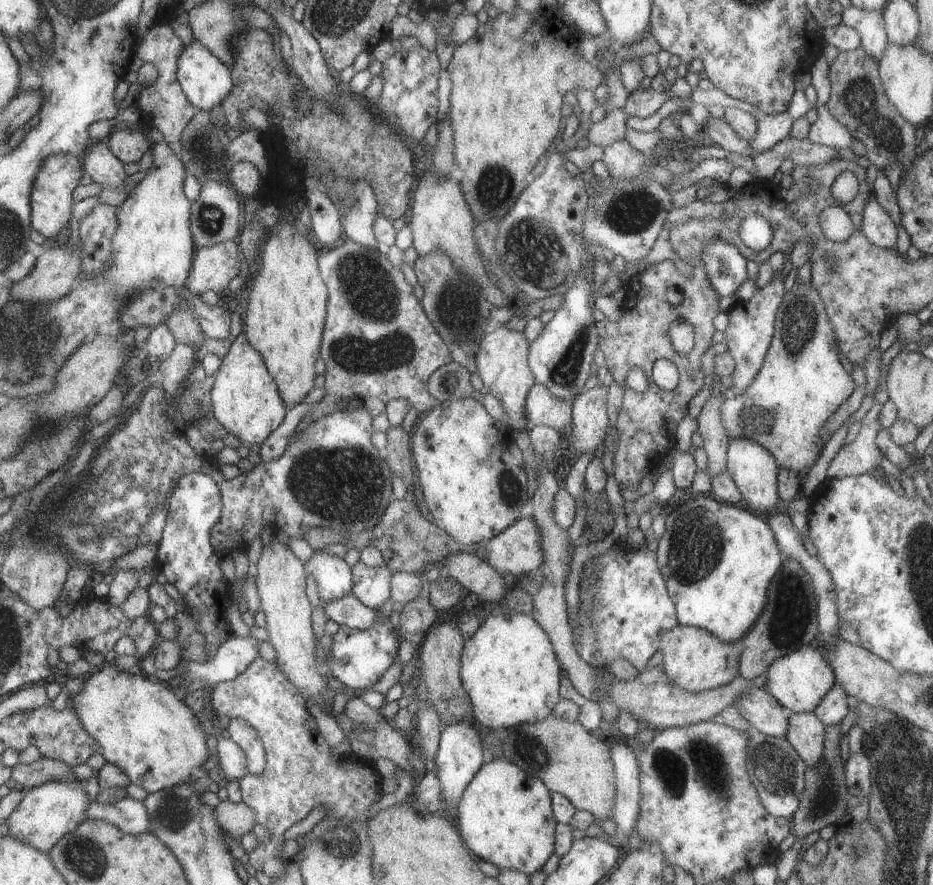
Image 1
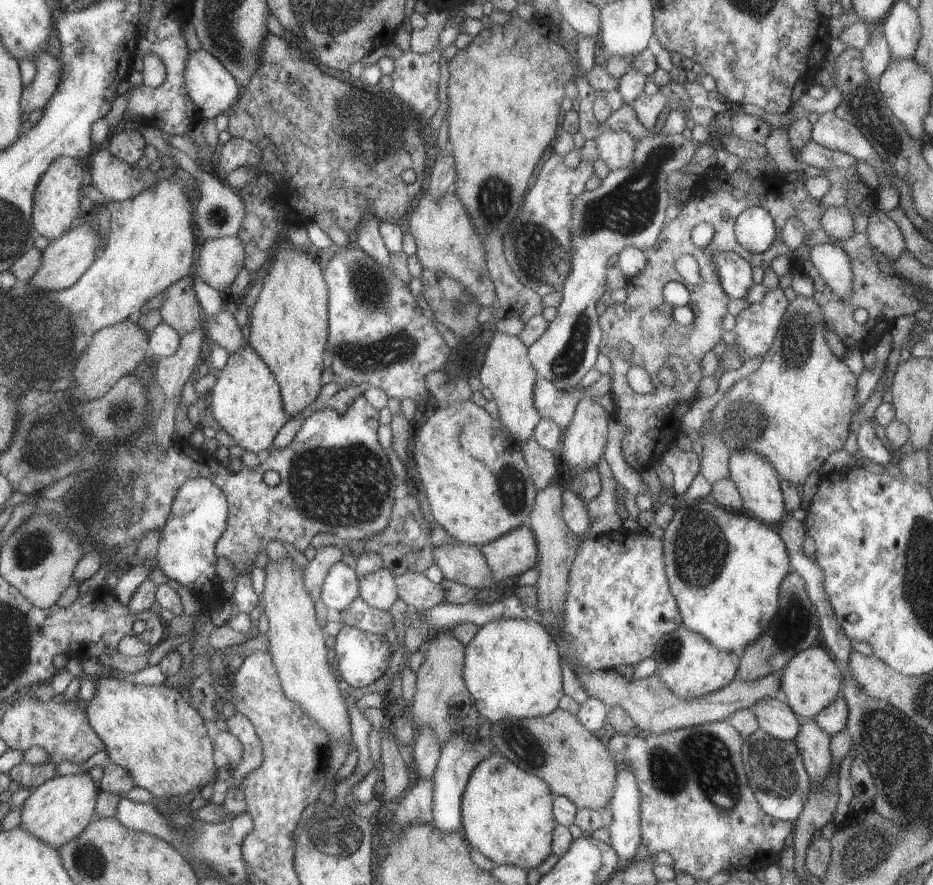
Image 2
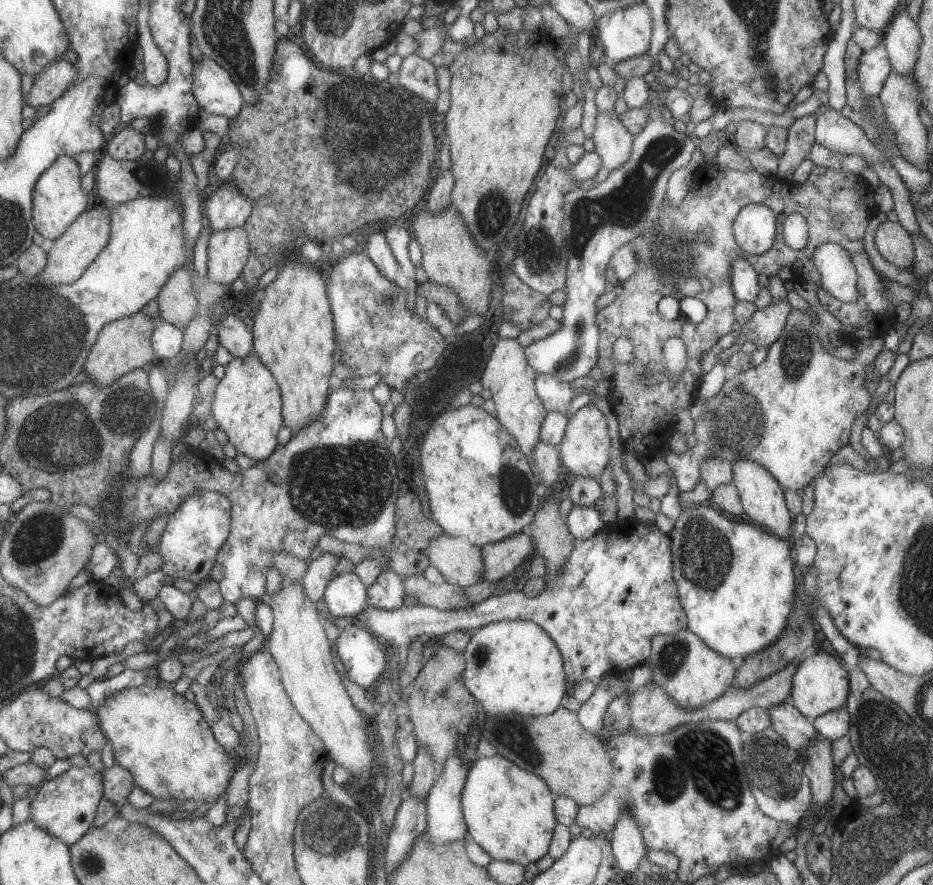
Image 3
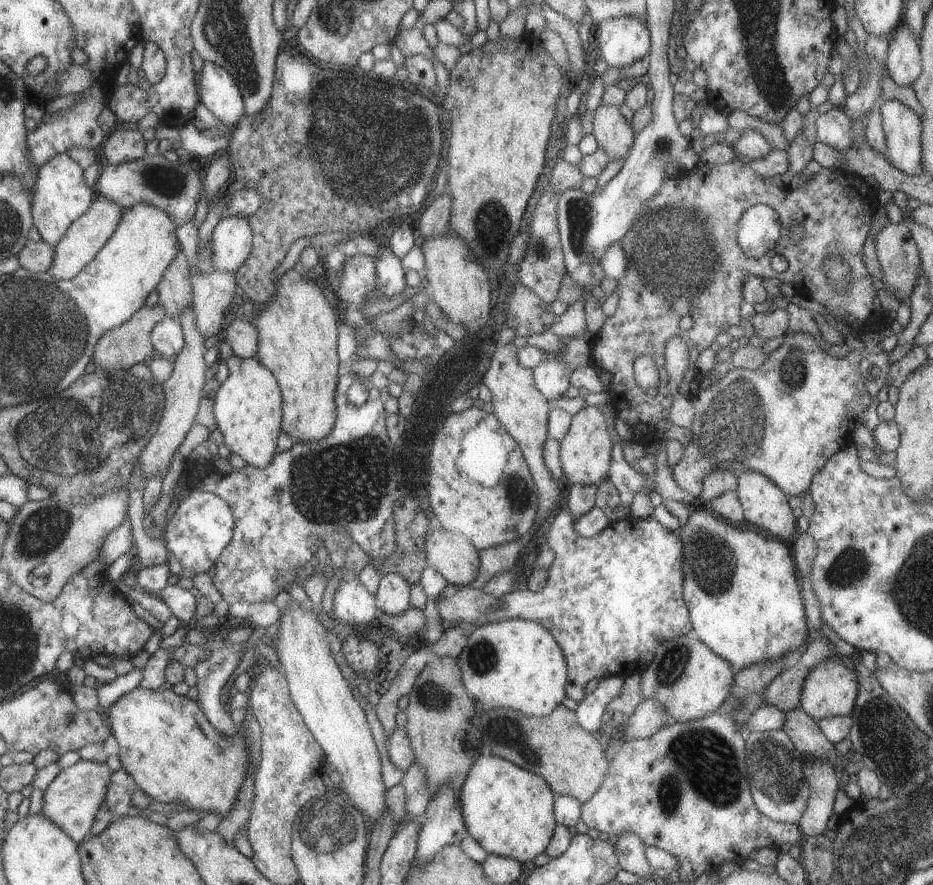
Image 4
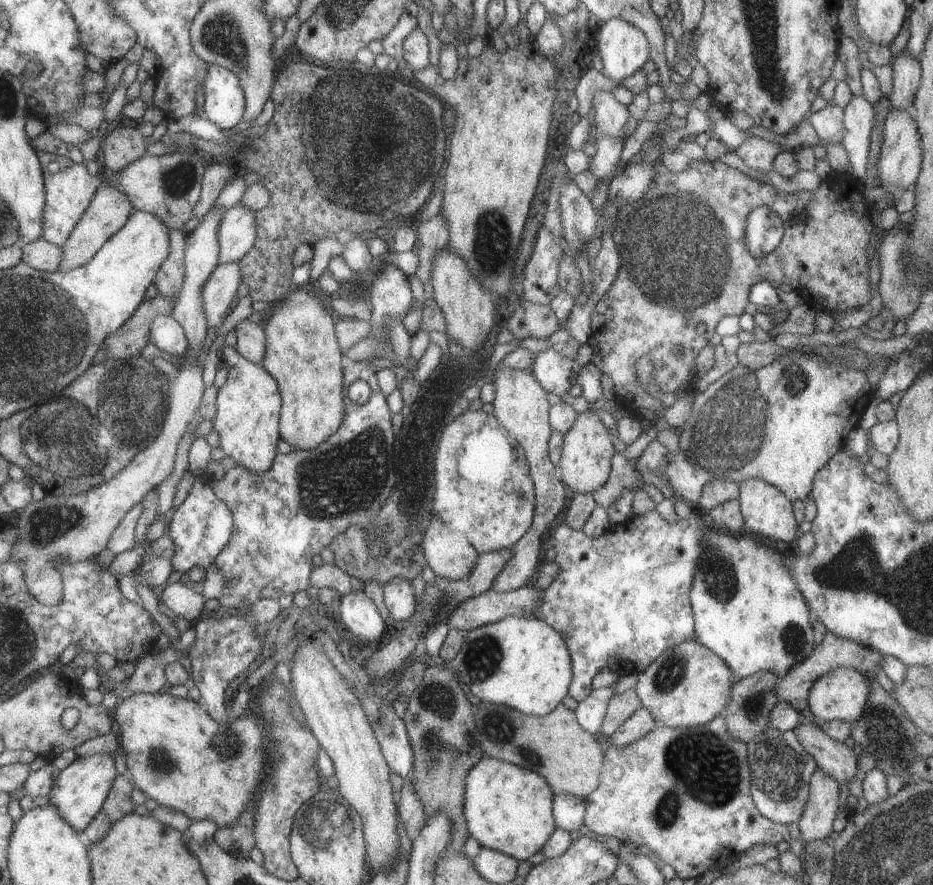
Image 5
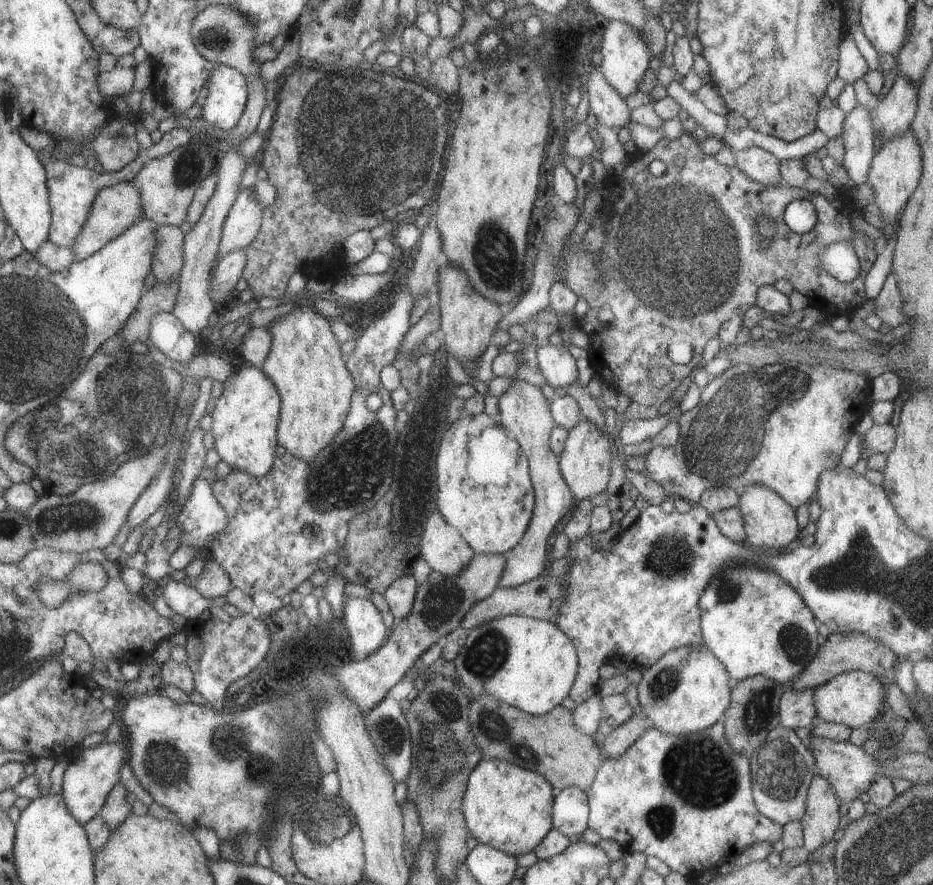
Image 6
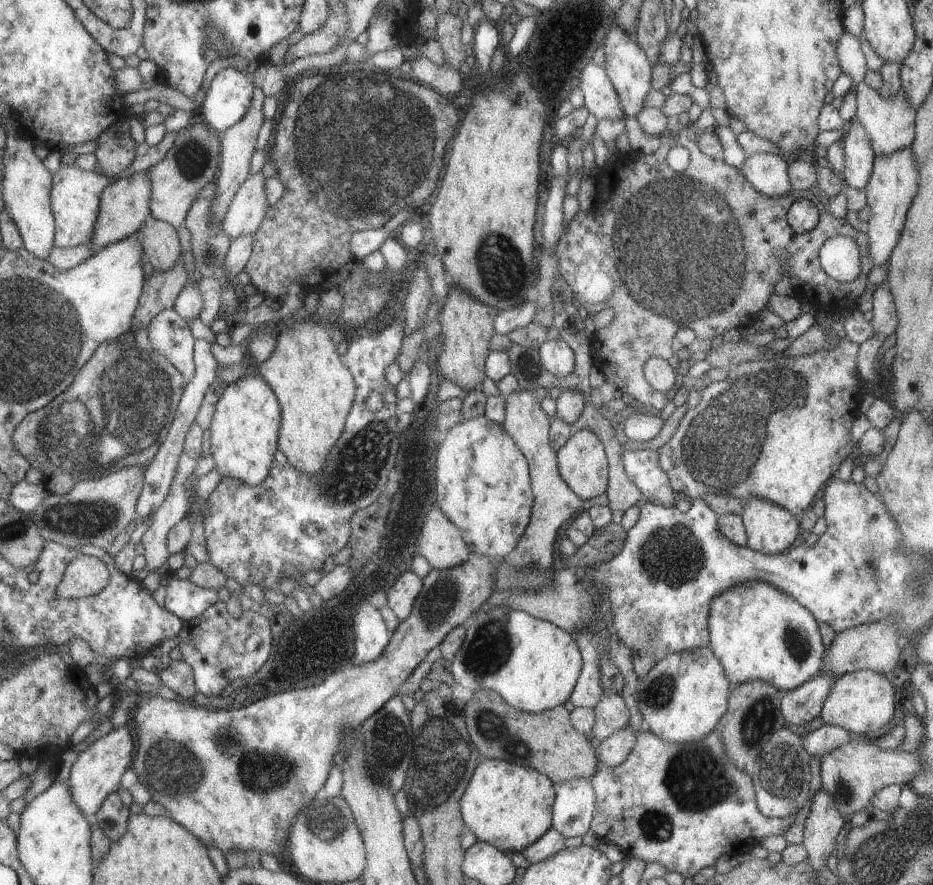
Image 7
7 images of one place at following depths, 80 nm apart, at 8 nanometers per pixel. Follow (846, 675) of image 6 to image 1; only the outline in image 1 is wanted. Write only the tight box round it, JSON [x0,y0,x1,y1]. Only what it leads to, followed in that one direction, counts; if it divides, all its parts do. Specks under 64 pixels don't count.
[763,645,835,713]

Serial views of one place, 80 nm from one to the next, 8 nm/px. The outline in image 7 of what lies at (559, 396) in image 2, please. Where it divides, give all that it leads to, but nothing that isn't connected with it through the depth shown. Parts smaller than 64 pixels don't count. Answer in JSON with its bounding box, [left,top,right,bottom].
[537,338,574,377]

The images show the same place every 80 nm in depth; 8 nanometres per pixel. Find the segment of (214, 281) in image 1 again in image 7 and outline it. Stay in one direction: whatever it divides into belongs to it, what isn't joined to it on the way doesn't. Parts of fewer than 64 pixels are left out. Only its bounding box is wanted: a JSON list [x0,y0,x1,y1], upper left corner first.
[220,171,268,241]

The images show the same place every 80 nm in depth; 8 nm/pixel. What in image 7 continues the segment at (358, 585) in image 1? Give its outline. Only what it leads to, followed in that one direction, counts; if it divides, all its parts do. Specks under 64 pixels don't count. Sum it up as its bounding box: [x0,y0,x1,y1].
[386,571,422,622]

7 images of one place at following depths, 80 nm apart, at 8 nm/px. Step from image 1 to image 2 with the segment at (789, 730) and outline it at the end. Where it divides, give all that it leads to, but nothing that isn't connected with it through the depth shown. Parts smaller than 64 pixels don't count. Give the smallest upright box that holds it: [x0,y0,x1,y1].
[793,717,832,782]

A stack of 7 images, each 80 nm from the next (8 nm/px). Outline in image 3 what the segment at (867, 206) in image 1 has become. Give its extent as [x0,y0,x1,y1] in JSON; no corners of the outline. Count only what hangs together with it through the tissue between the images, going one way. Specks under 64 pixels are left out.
[873,221,913,268]

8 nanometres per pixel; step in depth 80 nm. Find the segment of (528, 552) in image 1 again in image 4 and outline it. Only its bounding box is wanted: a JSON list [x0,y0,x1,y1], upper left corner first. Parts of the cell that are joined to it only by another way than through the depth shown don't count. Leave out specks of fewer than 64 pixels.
[466,539,524,590]

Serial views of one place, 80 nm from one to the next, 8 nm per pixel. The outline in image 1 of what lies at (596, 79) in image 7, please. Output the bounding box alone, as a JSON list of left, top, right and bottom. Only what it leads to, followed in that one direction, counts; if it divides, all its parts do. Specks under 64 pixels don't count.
[602,139,646,181]

